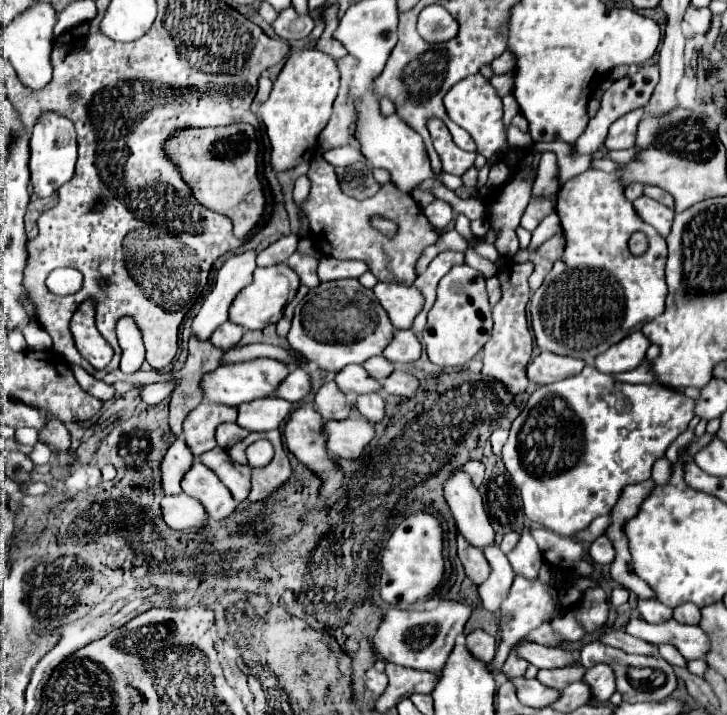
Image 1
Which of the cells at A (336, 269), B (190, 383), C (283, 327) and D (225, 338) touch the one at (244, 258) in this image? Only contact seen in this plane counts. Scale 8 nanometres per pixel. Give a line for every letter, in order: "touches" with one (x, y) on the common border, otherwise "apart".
A: apart
B: touches (200, 339)
C: apart
D: touches (216, 328)

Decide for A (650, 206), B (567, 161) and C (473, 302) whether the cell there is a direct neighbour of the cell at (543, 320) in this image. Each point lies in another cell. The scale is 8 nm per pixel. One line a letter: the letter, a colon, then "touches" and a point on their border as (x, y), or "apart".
A: touches (647, 222)
B: touches (575, 176)
C: apart

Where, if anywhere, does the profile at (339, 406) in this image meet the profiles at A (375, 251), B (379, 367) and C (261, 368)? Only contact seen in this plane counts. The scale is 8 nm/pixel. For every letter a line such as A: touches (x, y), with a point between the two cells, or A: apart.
A: apart
B: apart
C: apart

